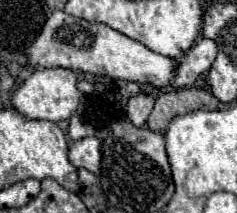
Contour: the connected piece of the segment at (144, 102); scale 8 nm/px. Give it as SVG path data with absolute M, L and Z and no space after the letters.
M140 94L128 100L128 120L134 126L144 126L154 106L154 94Z

